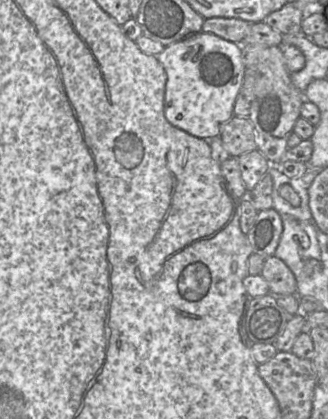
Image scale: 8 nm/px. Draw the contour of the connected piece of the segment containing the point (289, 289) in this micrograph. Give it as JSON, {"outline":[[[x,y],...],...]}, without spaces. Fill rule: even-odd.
{"outline":[[[276,256],[265,259],[261,275],[267,281],[269,293],[273,295],[295,295],[297,281],[292,270]]]}

